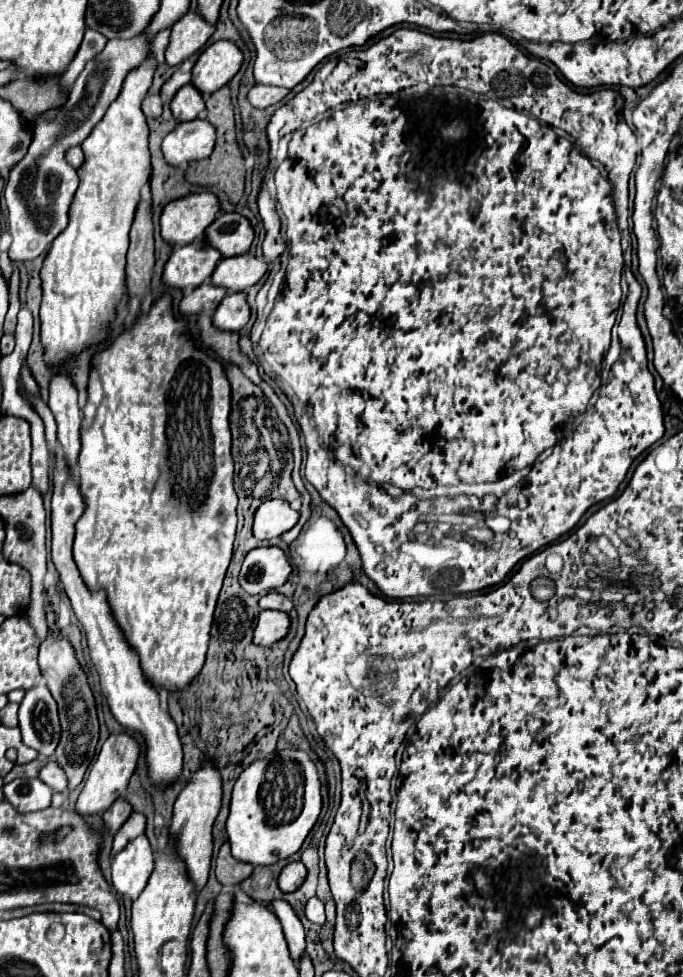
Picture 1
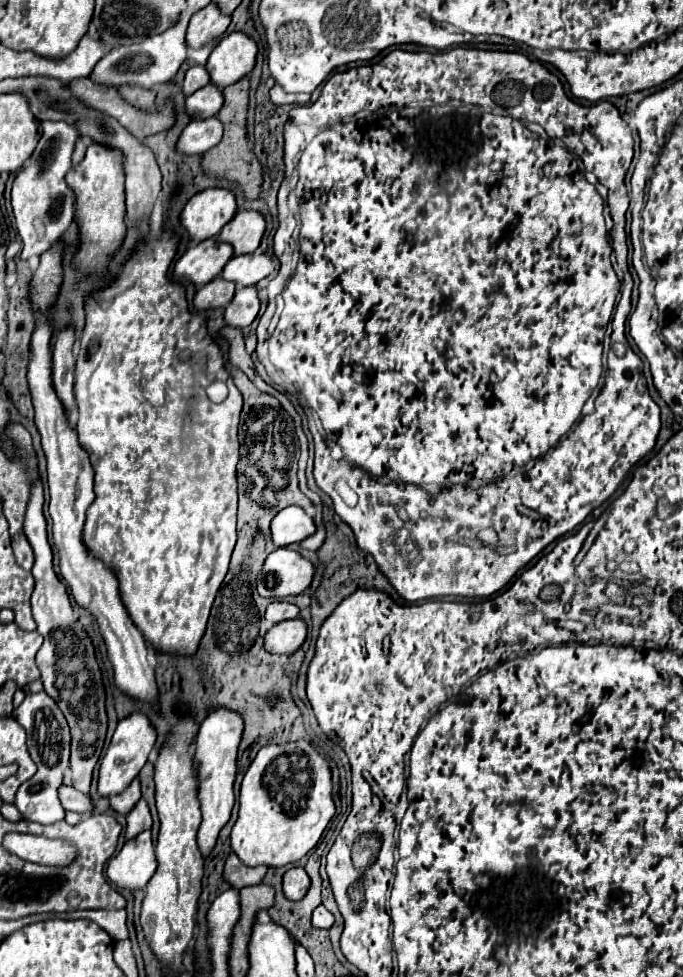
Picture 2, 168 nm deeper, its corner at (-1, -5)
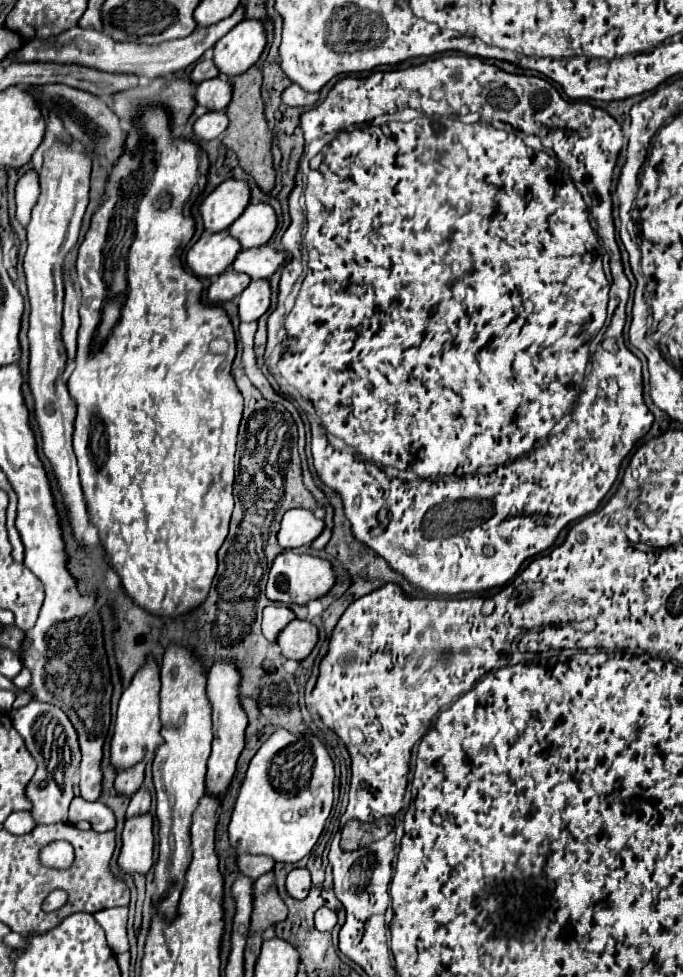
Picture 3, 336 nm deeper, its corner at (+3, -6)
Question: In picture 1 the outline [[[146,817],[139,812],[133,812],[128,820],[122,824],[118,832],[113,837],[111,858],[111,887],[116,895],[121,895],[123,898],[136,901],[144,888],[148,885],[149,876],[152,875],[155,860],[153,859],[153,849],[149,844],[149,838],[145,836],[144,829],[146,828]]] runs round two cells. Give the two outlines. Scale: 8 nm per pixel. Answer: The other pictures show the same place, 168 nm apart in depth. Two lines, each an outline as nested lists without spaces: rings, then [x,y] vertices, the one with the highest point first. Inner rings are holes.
[[[133,812],[129,816],[128,820],[122,824],[122,827],[118,829],[118,832],[113,837],[111,858],[114,859],[119,852],[122,852],[126,845],[132,840],[138,838],[142,834],[145,834],[144,829],[146,828],[146,817],[144,814],[139,812]]]
[[[142,834],[112,859],[111,887],[116,895],[136,901],[148,885],[155,860],[149,838]]]

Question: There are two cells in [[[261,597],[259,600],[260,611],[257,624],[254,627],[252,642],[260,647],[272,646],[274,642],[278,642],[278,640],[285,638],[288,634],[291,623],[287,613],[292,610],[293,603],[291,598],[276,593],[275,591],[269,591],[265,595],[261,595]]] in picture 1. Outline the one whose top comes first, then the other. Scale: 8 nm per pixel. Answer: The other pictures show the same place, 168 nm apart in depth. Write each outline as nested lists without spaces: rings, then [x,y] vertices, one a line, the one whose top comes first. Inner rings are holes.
[[[269,591],[265,595],[261,595],[259,600],[259,610],[280,610],[281,612],[290,612],[293,608],[292,599],[275,591]]]
[[[261,609],[254,627],[252,642],[258,646],[272,646],[285,638],[290,627],[290,617],[280,610]]]

